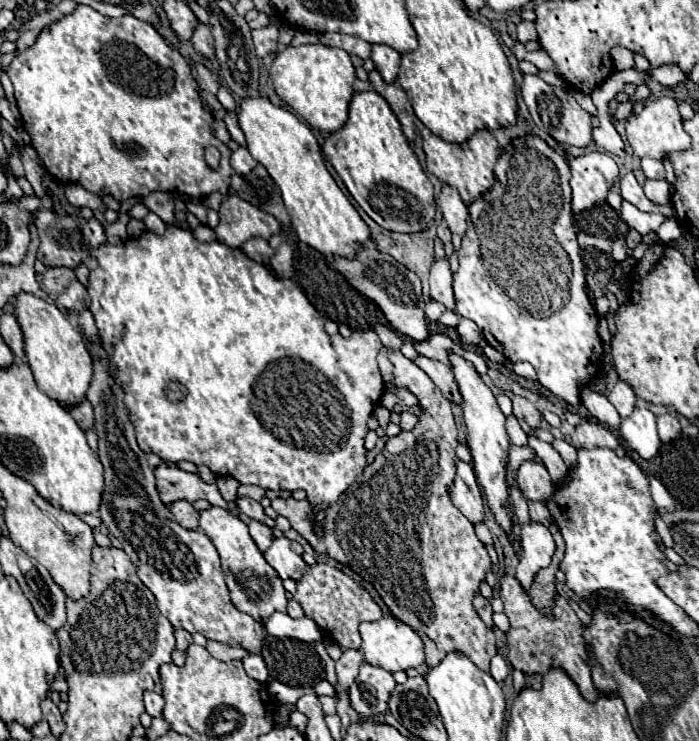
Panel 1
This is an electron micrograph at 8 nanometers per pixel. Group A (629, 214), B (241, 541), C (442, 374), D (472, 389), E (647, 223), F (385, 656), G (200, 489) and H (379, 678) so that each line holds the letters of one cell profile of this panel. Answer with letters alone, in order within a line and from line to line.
A E
B
C
D
F
G
H

